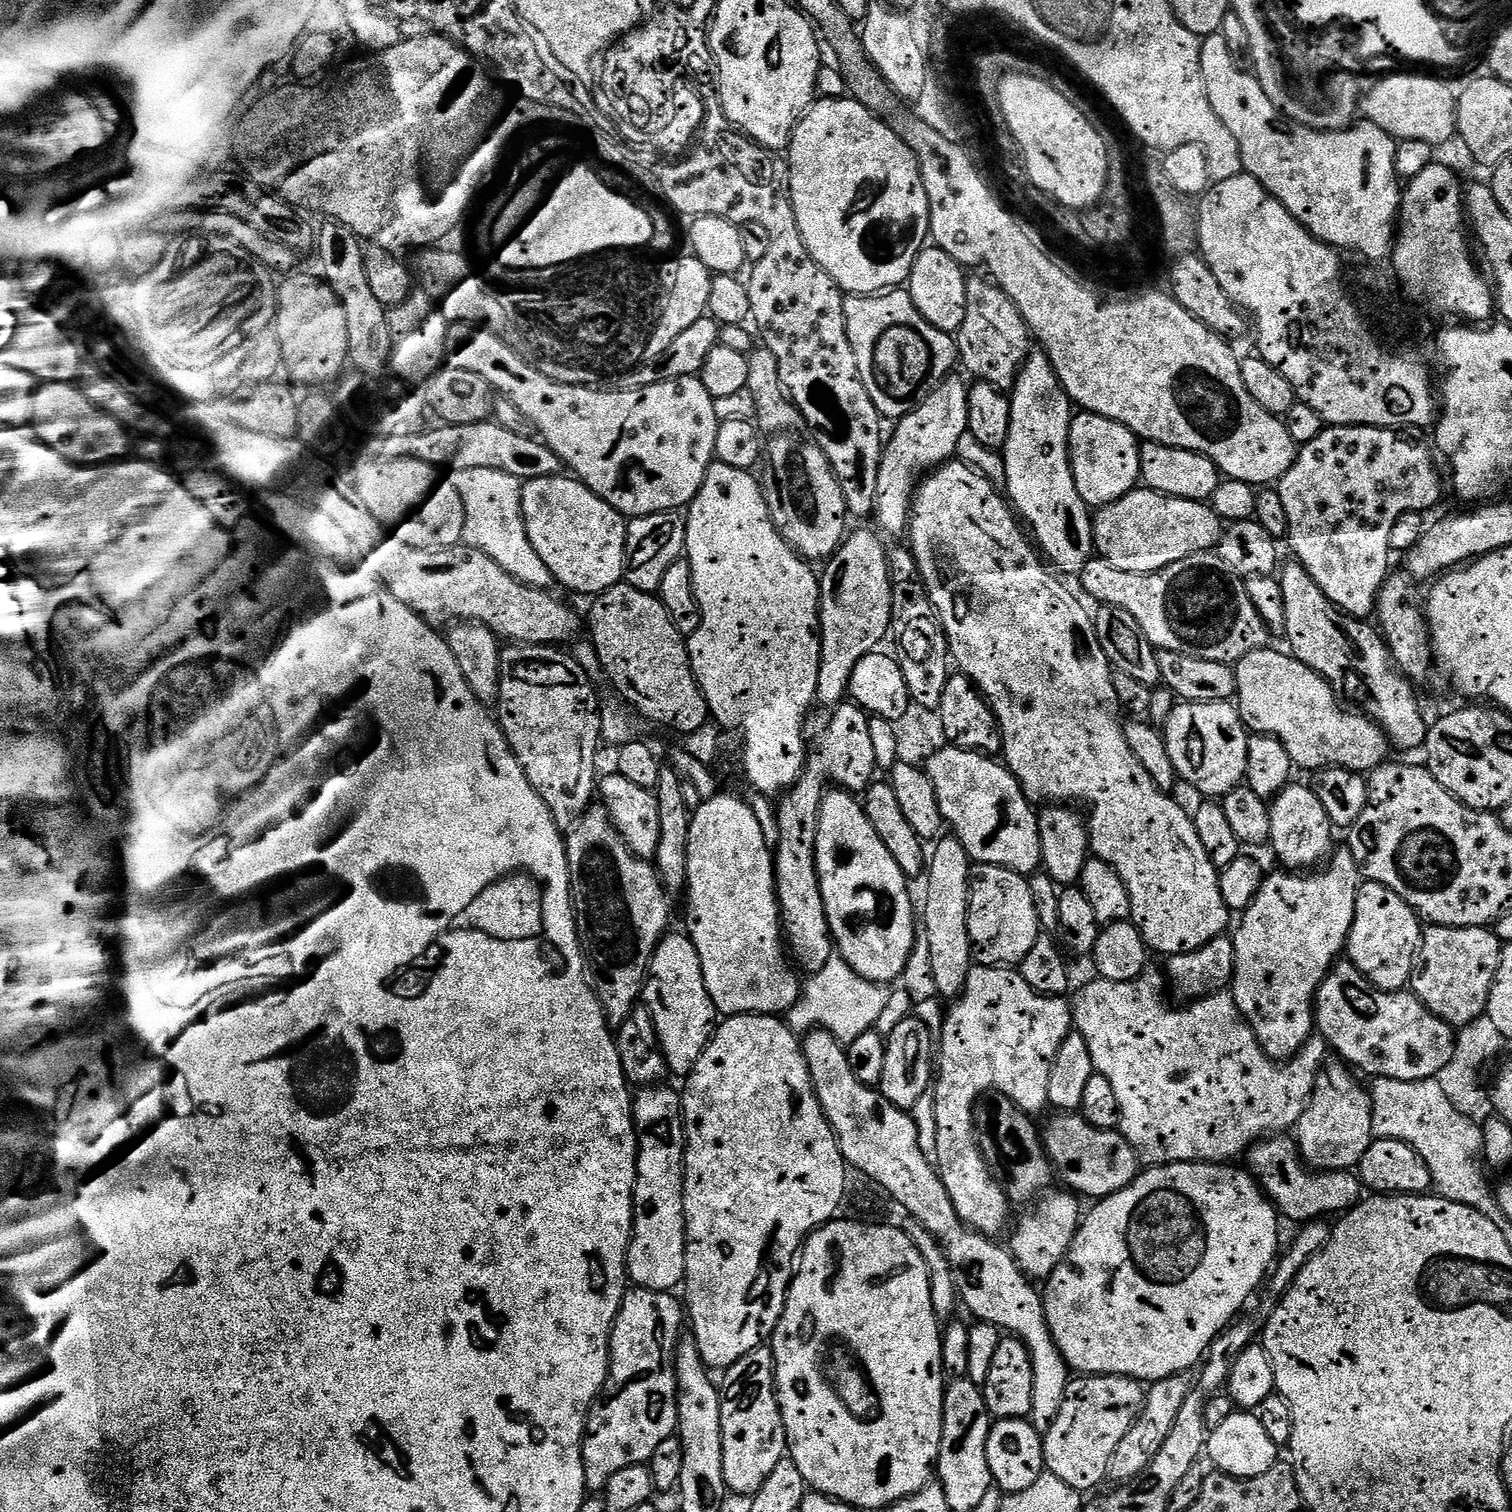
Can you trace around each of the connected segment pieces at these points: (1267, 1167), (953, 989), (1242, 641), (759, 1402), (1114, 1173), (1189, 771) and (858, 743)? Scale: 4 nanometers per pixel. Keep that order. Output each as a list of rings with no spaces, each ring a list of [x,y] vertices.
[[[1276,1134],[1271,1138],[1261,1139],[1253,1143],[1246,1153],[1247,1171],[1285,1221],[1286,1219],[1300,1220],[1299,1222],[1319,1220],[1327,1217],[1328,1212],[1343,1214],[1360,1203],[1362,1185],[1355,1171],[1324,1170],[1319,1174],[1313,1174],[1300,1154],[1297,1141],[1292,1138],[1287,1140],[1288,1138],[1287,1135]]]
[[[941,839],[935,845],[937,848],[933,852],[931,850],[926,864],[928,893],[924,896],[924,912],[922,908],[922,935],[926,942],[930,942],[930,970],[934,970],[937,993],[941,997],[956,998],[963,993],[968,970],[974,964],[972,939],[968,933],[970,861],[959,840],[947,839]]]
[[[1215,551],[1199,552],[1190,558],[1182,558],[1182,562],[1174,562],[1151,574],[1118,570],[1102,558],[1093,558],[1086,562],[1078,574],[1078,580],[1094,599],[1101,600],[1101,605],[1126,610],[1126,614],[1134,618],[1140,633],[1161,653],[1173,652],[1179,656],[1232,666],[1237,660],[1246,658],[1246,654],[1269,647],[1270,633],[1258,610],[1254,610],[1254,602],[1250,602],[1244,580],[1230,574]]]
[[[771,1347],[755,1348],[743,1356],[730,1370],[731,1375],[744,1376],[729,1386],[720,1402],[722,1418],[722,1474],[729,1493],[751,1498],[770,1478],[770,1470],[785,1459],[788,1439],[784,1433],[782,1414],[776,1397],[776,1378],[772,1371]]]
[[[1060,1114],[1055,1118],[1057,1120],[1042,1135],[1042,1143],[1059,1179],[1061,1176],[1073,1193],[1081,1197],[1093,1196],[1091,1199],[1099,1202],[1118,1194],[1118,1190],[1130,1186],[1136,1180],[1142,1165],[1130,1142],[1120,1131],[1098,1130],[1087,1124],[1079,1114]]]
[[[1213,700],[1211,704],[1185,703],[1168,716],[1162,727],[1164,751],[1174,762],[1181,781],[1197,788],[1204,798],[1222,798],[1245,783],[1248,771],[1248,741],[1250,733],[1240,717],[1240,710],[1228,700]]]
[[[845,702],[829,716],[832,717],[824,733],[813,744],[811,741],[807,749],[804,775],[783,793],[781,800],[784,801],[779,801],[776,809],[780,839],[774,845],[774,871],[782,932],[791,959],[793,956],[808,974],[820,972],[834,955],[834,941],[816,873],[816,826],[820,822],[820,804],[824,793],[829,791],[831,780],[837,789],[860,794],[873,783],[878,772],[873,743],[870,742],[869,713],[855,703]]]

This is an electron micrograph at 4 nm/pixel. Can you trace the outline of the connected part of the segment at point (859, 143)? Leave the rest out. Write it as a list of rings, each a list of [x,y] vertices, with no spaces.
[[[820,98],[792,132],[787,156],[788,189],[798,230],[814,262],[834,278],[841,292],[875,296],[907,285],[910,270],[930,236],[930,206],[918,158],[899,134],[857,100]]]

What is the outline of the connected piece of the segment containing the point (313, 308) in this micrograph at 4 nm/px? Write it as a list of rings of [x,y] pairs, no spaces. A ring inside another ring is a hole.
[[[293,275],[291,278],[293,280],[288,280],[285,284],[281,283],[278,288],[278,299],[276,301],[276,318],[274,321],[274,339],[280,343],[280,358],[282,361],[283,371],[288,371],[287,379],[291,381],[293,385],[296,384],[328,384],[331,385],[333,382],[339,381],[341,379],[342,373],[340,371],[343,370],[344,364],[349,363],[348,358],[348,335],[346,334],[346,310],[342,310],[342,306],[338,302],[338,298],[334,294],[334,290],[329,288],[327,284],[321,282],[319,279],[316,280],[312,276],[296,276]]]

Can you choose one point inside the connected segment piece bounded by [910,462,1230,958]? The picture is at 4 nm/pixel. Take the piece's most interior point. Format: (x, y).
(1030, 648)

